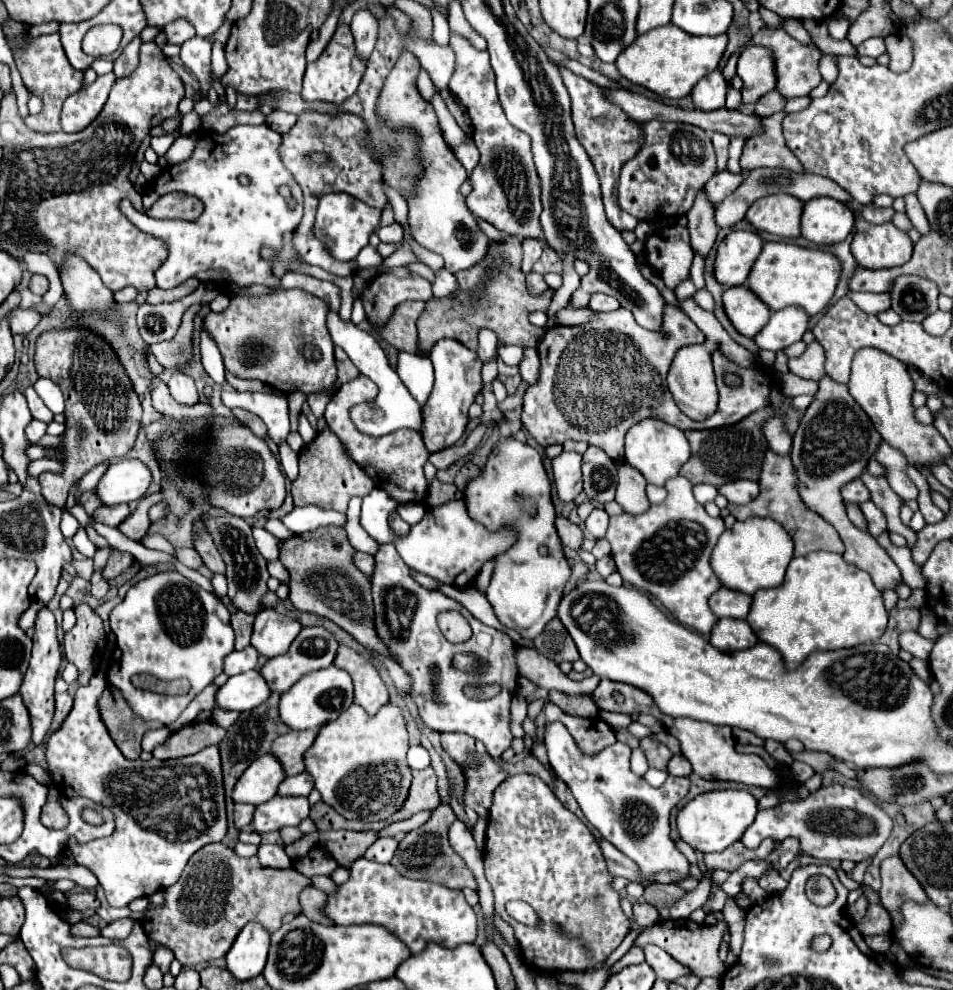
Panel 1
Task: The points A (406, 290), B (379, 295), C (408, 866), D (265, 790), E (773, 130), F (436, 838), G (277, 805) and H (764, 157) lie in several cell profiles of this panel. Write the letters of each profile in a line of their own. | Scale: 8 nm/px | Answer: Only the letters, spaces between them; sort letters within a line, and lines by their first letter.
A B
C F
D
E H
G

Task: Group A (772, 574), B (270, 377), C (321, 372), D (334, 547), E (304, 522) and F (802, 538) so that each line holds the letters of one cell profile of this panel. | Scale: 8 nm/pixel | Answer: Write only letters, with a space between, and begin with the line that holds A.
A
B C
D
E
F

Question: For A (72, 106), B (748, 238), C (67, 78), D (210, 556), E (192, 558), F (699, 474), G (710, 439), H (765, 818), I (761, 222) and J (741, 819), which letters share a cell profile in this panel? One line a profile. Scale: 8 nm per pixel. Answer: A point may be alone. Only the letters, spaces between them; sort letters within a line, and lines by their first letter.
A
B
C
D
E
F G
H
I
J

